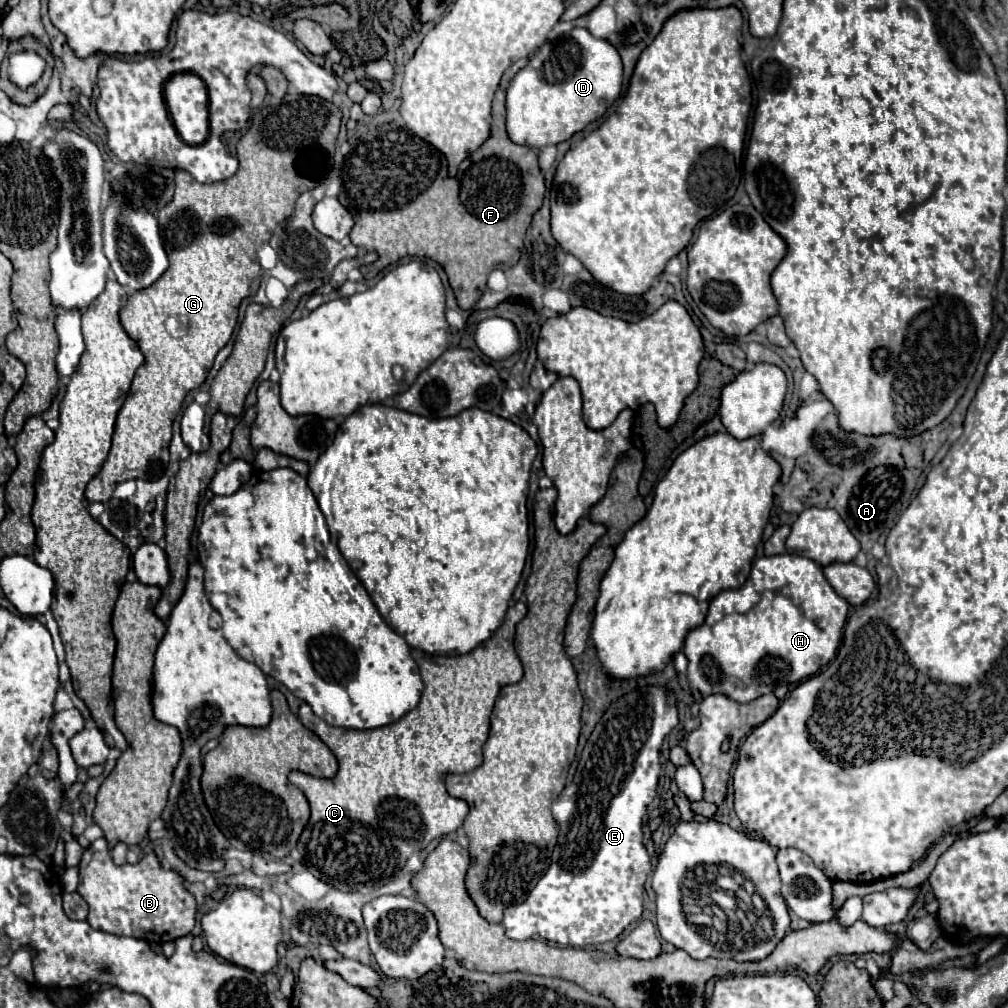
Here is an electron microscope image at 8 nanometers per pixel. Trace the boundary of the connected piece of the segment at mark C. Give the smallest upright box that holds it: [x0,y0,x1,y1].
[289,603,525,891]

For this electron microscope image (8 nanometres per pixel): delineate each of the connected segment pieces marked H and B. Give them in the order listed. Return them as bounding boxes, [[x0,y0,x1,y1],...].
[[683,553,849,703],[77,837,197,943]]

